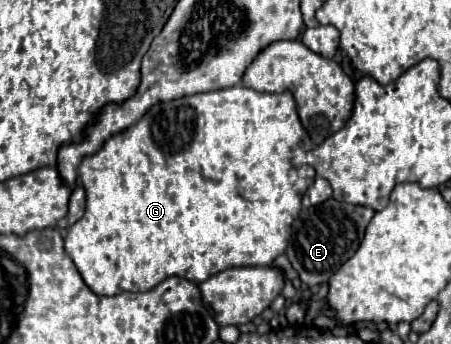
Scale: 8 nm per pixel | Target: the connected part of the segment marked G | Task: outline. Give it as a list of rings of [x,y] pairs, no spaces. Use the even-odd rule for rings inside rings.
[[[232,86],[224,90],[214,90],[214,92],[202,92],[194,96],[184,96],[172,102],[162,102],[152,106],[134,126],[126,128],[124,132],[112,136],[110,140],[104,142],[104,146],[92,154],[86,156],[80,162],[78,174],[82,178],[82,186],[86,190],[86,212],[84,216],[68,228],[68,234],[64,238],[64,248],[66,254],[74,260],[82,280],[86,286],[98,294],[98,296],[114,296],[120,292],[148,292],[154,286],[158,286],[162,280],[170,276],[180,276],[190,282],[204,282],[210,276],[234,268],[234,266],[272,266],[274,260],[284,254],[290,232],[292,232],[292,222],[300,214],[302,208],[302,196],[306,188],[314,182],[314,170],[310,166],[292,166],[292,156],[296,148],[300,150],[312,150],[312,140],[302,128],[296,112],[296,104],[290,92],[284,94],[262,94],[246,86]]]

